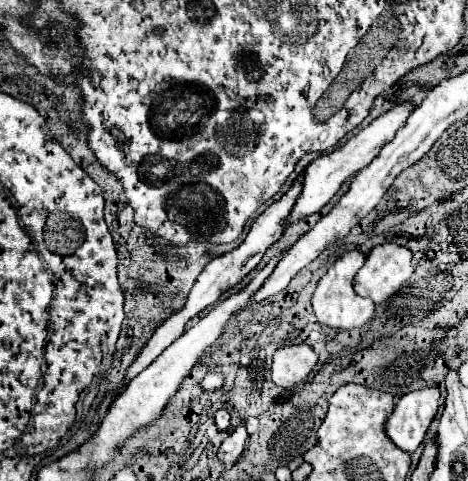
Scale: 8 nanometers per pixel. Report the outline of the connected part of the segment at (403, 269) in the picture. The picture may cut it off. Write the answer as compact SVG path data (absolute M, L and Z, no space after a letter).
M386 242L370 250L366 264L354 276L354 290L380 304L402 288L412 272L412 252L400 244Z

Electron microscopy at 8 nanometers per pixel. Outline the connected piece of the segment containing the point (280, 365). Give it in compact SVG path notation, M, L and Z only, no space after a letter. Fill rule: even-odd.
M282 346L274 352L274 362L272 362L272 380L280 388L294 388L300 384L316 366L318 354L306 346Z

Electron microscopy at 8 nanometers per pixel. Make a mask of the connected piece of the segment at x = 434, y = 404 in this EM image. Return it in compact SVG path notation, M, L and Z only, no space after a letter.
M424 388L410 394L404 394L390 418L386 420L386 436L404 452L414 452L438 412L440 392L436 388Z

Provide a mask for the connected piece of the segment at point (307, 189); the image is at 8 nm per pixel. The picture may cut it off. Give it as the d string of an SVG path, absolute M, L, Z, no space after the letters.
M404 102L394 106L390 112L378 116L374 122L370 122L366 128L362 128L356 136L352 136L342 148L334 150L332 154L322 154L320 158L316 158L314 162L310 162L304 170L304 180L302 180L302 192L298 194L292 212L286 216L284 220L284 228L296 224L298 220L308 218L310 214L316 214L322 206L328 204L328 200L340 190L340 186L344 184L346 178L354 176L360 168L368 166L370 160L374 160L378 156L378 150L382 150L382 146L386 142L390 142L394 138L394 134L398 132L398 128L402 126L402 122L406 122L406 118L412 112L412 104Z

